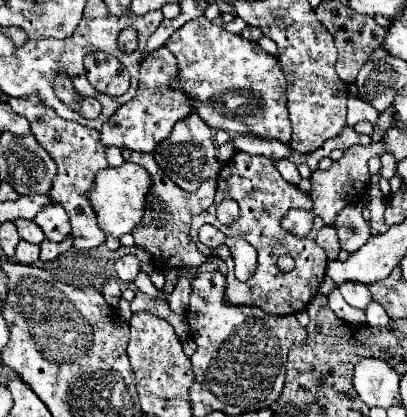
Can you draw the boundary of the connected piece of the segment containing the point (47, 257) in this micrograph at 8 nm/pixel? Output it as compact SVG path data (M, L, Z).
M71 235L65 237L65 241L61 241L61 243L53 243L53 241L47 241L47 239L45 239L45 241L41 243L41 255L39 255L39 259L41 259L41 261L53 261L53 259L59 257L61 253L69 251L71 245L73 245Z

